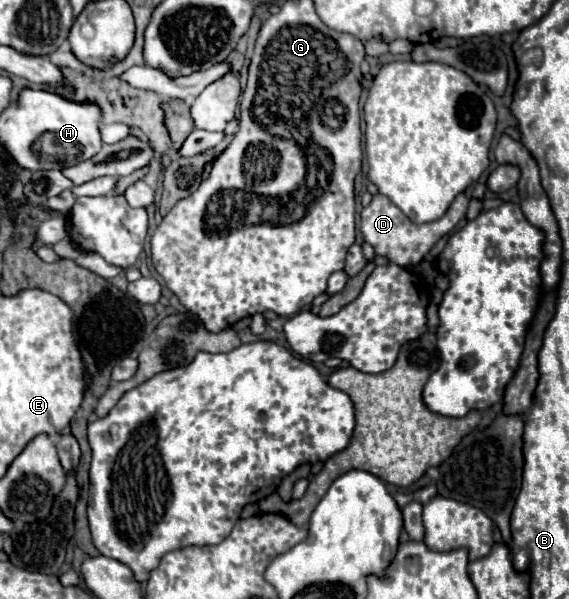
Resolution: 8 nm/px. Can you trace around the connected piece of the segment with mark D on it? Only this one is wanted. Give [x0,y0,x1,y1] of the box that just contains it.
[361,194,469,266]

